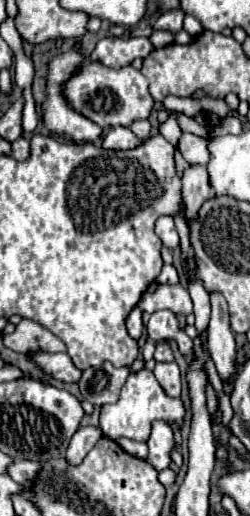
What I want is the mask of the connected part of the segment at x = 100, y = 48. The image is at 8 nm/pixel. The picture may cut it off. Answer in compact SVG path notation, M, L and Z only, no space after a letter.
M108 37L98 41L96 49L90 55L90 61L96 61L104 67L120 69L124 65L130 65L136 57L146 57L152 51L152 43L146 37Z

